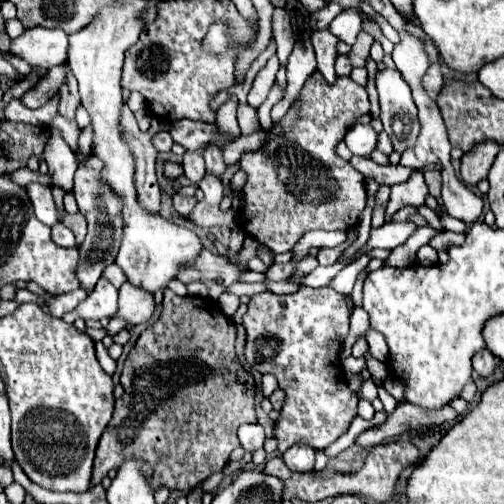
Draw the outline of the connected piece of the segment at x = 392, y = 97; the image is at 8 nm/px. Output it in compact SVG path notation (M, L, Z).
M395 68L377 70L375 86L381 104L383 130L389 134L393 148L405 152L415 144L421 130L411 88Z

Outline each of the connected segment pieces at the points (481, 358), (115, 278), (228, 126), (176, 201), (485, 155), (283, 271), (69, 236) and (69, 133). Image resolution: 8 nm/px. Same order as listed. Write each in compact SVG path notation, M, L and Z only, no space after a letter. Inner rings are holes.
M487 348L479 350L479 354L475 354L475 358L473 358L473 370L483 378L487 378L495 372L495 364L497 364L497 358Z
M113 262L111 266L107 266L107 270L103 270L101 274L103 278L107 278L115 288L121 288L123 282L127 282L127 276L123 274L123 270L119 270L119 266Z
M229 94L227 102L221 104L219 110L217 110L217 124L219 124L219 128L221 128L223 132L231 134L233 138L239 136L239 126L237 126L237 116L235 116L237 104L239 104L239 102L237 102L237 96L235 96L235 94Z
M179 192L173 196L173 206L175 206L175 210L181 216L187 216L193 210L195 204L197 204L197 198L195 196L185 196L185 194L179 194Z
M485 140L485 142L475 144L469 152L465 152L461 158L463 182L465 184L477 184L479 180L487 178L489 168L491 168L499 150L501 150L501 144Z
M287 262L287 264L273 264L265 276L269 280L287 280L291 276L291 272L297 268L297 262Z
M55 224L55 226L51 228L51 236L53 236L53 242L55 242L57 246L63 246L63 248L75 246L75 236L73 236L73 232L71 232L67 226L63 226L63 224Z
M55 114L55 118L49 122L49 126L53 130L59 130L59 134L63 134L63 140L71 146L71 150L75 154L79 154L79 134L81 134L81 130L79 130L75 120L67 120L61 114Z

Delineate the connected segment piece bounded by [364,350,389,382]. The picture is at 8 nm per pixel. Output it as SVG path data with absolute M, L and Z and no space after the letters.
M369 350L364 354L364 357L366 358L368 370L372 378L376 381L384 382L389 375L385 364L373 358Z

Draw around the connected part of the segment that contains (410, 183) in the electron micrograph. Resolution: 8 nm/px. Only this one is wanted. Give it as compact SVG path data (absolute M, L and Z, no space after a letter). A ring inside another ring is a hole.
M413 172L405 182L391 186L391 198L387 204L385 220L391 222L391 216L403 206L421 206L427 196L427 184L421 172Z

